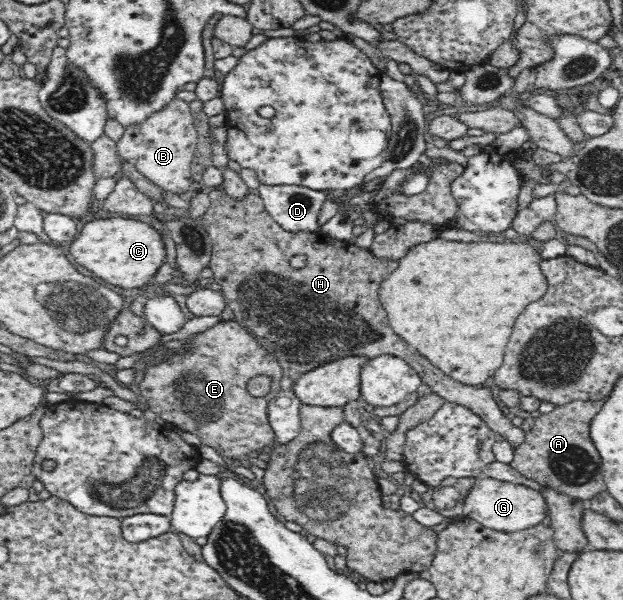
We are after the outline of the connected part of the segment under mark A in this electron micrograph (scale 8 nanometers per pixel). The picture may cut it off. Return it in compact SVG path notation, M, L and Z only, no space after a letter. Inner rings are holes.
M604 399L576 400L555 406L550 413L538 414L532 430L525 434L524 444L515 450L514 460L509 465L523 479L540 486L550 486L583 502L607 491L601 473L601 458L589 434L590 421L602 409L602 405Z

